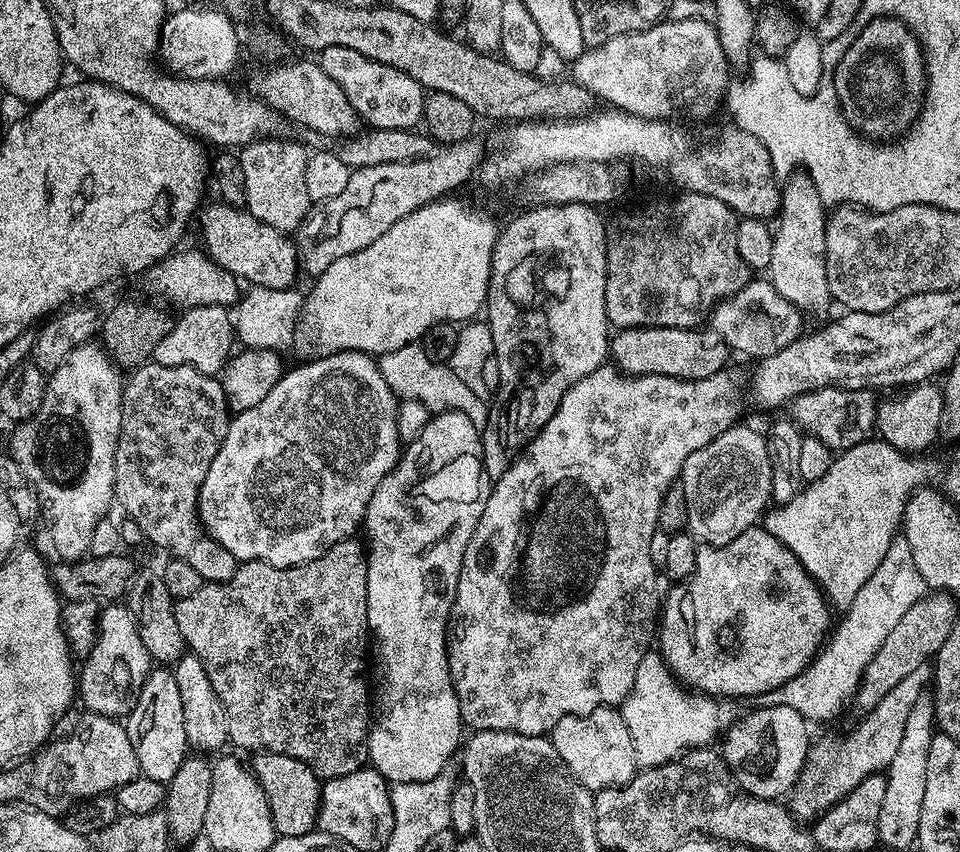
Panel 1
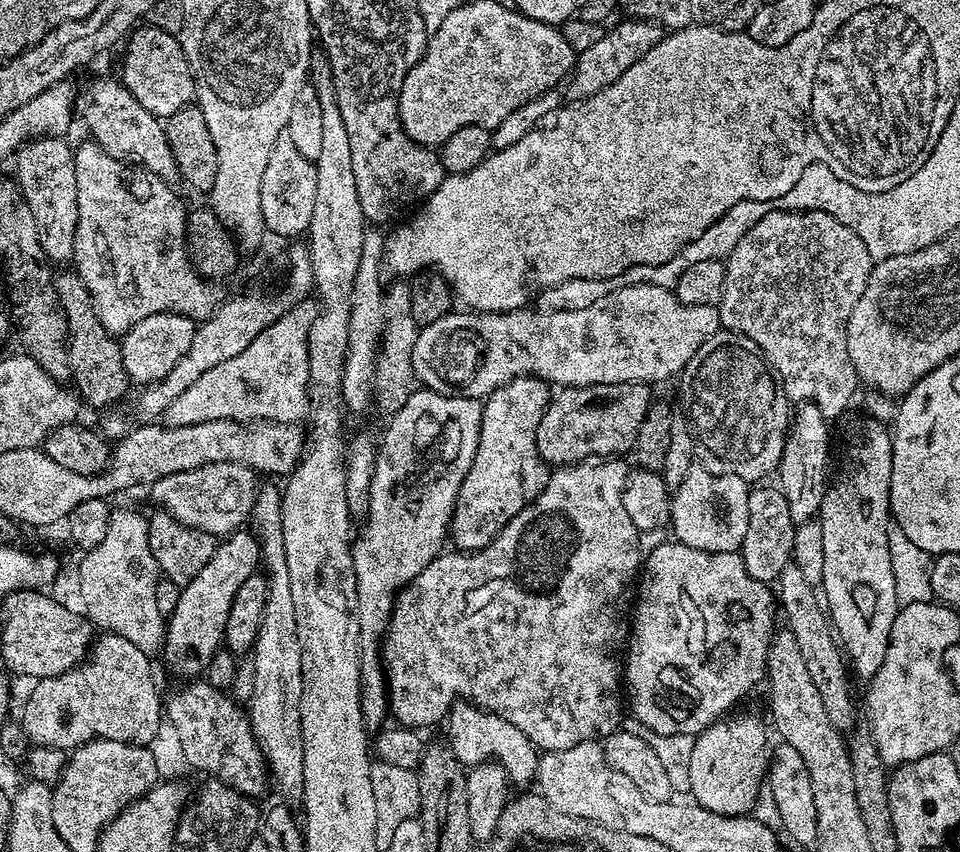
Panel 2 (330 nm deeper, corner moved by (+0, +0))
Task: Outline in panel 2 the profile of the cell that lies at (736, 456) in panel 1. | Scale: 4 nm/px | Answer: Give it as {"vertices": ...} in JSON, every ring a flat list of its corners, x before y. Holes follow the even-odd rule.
{"vertices":[[693,463,692,469,682,480,682,486,674,489,672,499,672,517,670,528,676,531,676,536,681,545,694,550,706,550,707,552,734,552,744,545,746,538,746,526,748,525,748,493,749,481,738,478,734,474,720,474,713,472,711,467]]}

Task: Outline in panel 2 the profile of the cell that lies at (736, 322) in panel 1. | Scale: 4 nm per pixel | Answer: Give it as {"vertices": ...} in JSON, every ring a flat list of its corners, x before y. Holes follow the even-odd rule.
{"vertices":[[632,285,593,302,584,310,542,314,531,307,513,312,453,310,446,318,423,325,412,354,417,381,429,391,483,401,503,384,520,376,549,380,555,386,584,388,588,384,646,384,679,377,694,358,698,346,721,331,720,309,710,305,684,305,671,288]]}

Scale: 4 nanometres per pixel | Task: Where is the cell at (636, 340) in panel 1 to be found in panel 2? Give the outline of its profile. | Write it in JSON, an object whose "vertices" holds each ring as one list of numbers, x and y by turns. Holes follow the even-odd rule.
{"vertices":[[588,384,584,388,561,387,555,397,549,399,548,408,538,422,538,454,549,466,571,466,589,458,616,458,620,452,631,453,636,446,638,426,646,418,653,403,649,385,646,384]]}

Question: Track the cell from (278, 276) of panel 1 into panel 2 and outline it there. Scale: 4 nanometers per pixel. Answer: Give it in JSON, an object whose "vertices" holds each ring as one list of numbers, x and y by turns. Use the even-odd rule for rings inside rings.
{"vertices":[[119,79,94,83,82,100,82,112,91,137,112,158,125,162,133,158,156,175,168,176,176,170,161,119,150,114]]}

